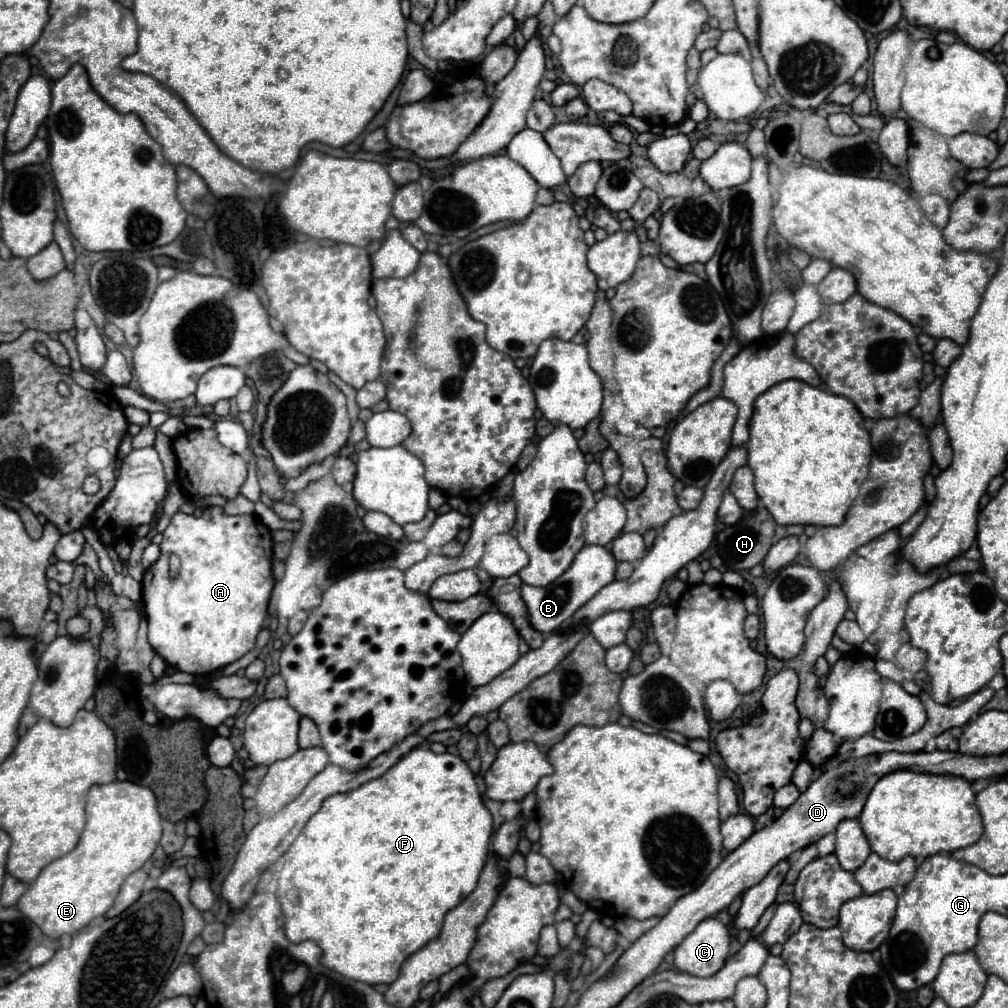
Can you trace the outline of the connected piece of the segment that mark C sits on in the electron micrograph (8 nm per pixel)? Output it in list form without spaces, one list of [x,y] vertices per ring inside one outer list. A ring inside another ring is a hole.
[[[717,918],[703,920],[677,948],[675,966],[693,976],[713,976],[729,954],[729,930]]]

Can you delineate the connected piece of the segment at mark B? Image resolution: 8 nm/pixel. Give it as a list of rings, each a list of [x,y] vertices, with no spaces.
[[[587,544],[583,546],[573,564],[565,570],[563,576],[559,576],[555,582],[551,582],[545,588],[535,588],[535,586],[521,586],[521,598],[527,606],[527,620],[531,624],[531,628],[535,628],[537,632],[541,632],[543,636],[553,634],[555,630],[559,630],[565,622],[569,622],[573,618],[573,614],[587,604],[603,586],[611,584],[615,580],[615,568],[617,562],[613,560],[613,554],[603,548],[603,546],[593,546]]]

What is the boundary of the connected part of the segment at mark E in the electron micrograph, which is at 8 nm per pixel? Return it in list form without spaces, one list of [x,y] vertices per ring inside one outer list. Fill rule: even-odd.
[[[133,782],[91,786],[87,796],[87,826],[77,848],[45,866],[19,898],[17,908],[49,938],[77,934],[113,906],[125,878],[153,856],[159,840],[161,816],[151,788]]]

